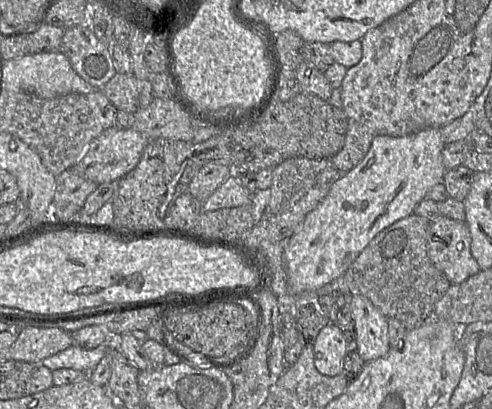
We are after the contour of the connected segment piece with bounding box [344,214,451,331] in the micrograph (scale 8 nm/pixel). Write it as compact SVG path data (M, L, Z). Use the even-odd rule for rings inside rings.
M411 214L379 232L362 250L344 274L344 280L353 295L363 296L386 317L401 322L407 331L413 330L433 315L436 302L451 286L450 281L431 261L427 252L430 221Z

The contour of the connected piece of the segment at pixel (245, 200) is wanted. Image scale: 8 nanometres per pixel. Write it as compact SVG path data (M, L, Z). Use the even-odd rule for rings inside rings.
M234 172L202 203L202 211L249 206L251 196L241 185L239 174Z

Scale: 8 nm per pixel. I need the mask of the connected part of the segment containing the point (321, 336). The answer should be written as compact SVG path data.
M329 323L319 332L314 344L314 364L326 376L342 374L347 340L335 323Z

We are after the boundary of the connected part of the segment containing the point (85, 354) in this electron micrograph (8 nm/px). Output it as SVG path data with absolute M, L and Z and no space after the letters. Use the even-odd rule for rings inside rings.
M111 339L109 342L104 342L93 349L71 345L43 359L40 364L49 368L51 371L60 368L70 368L89 373L108 352L112 343L116 343L116 340Z

